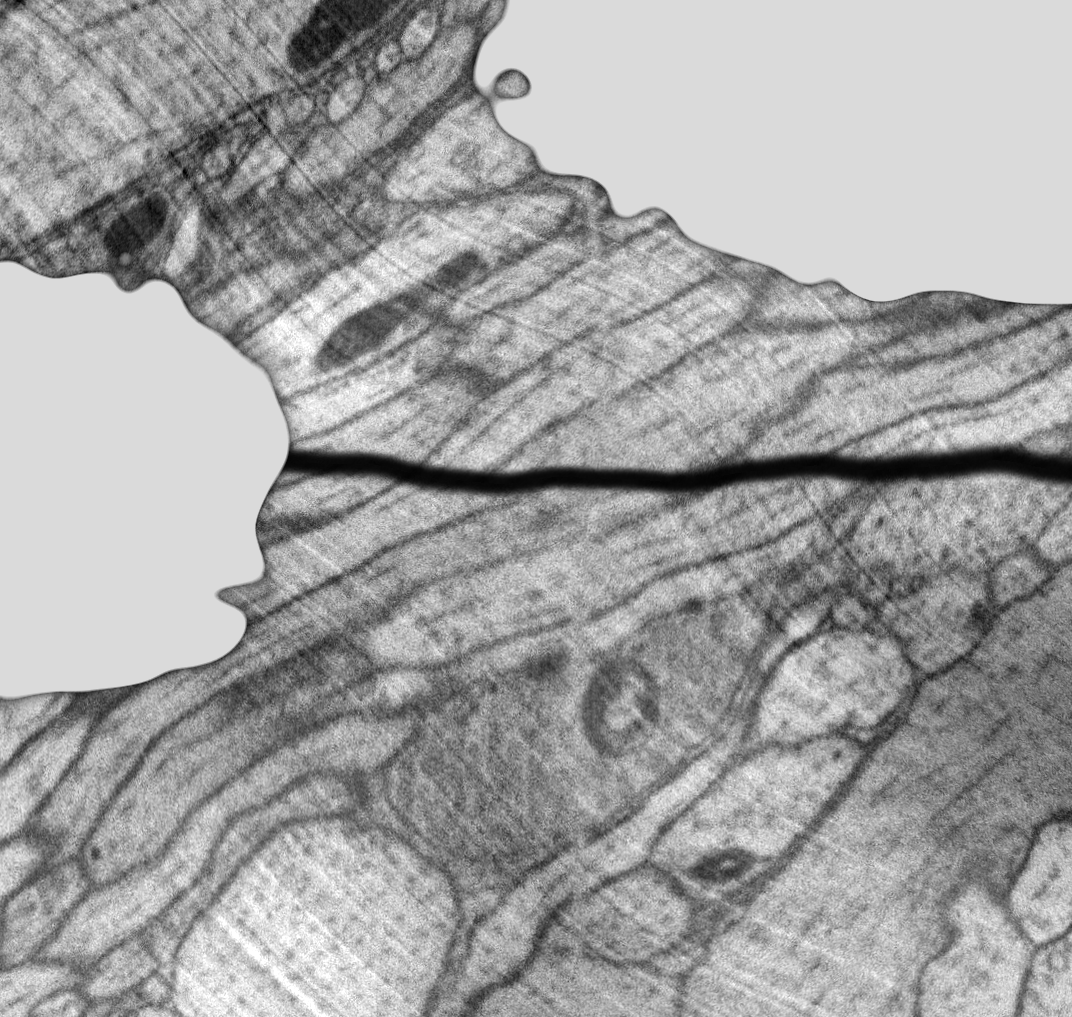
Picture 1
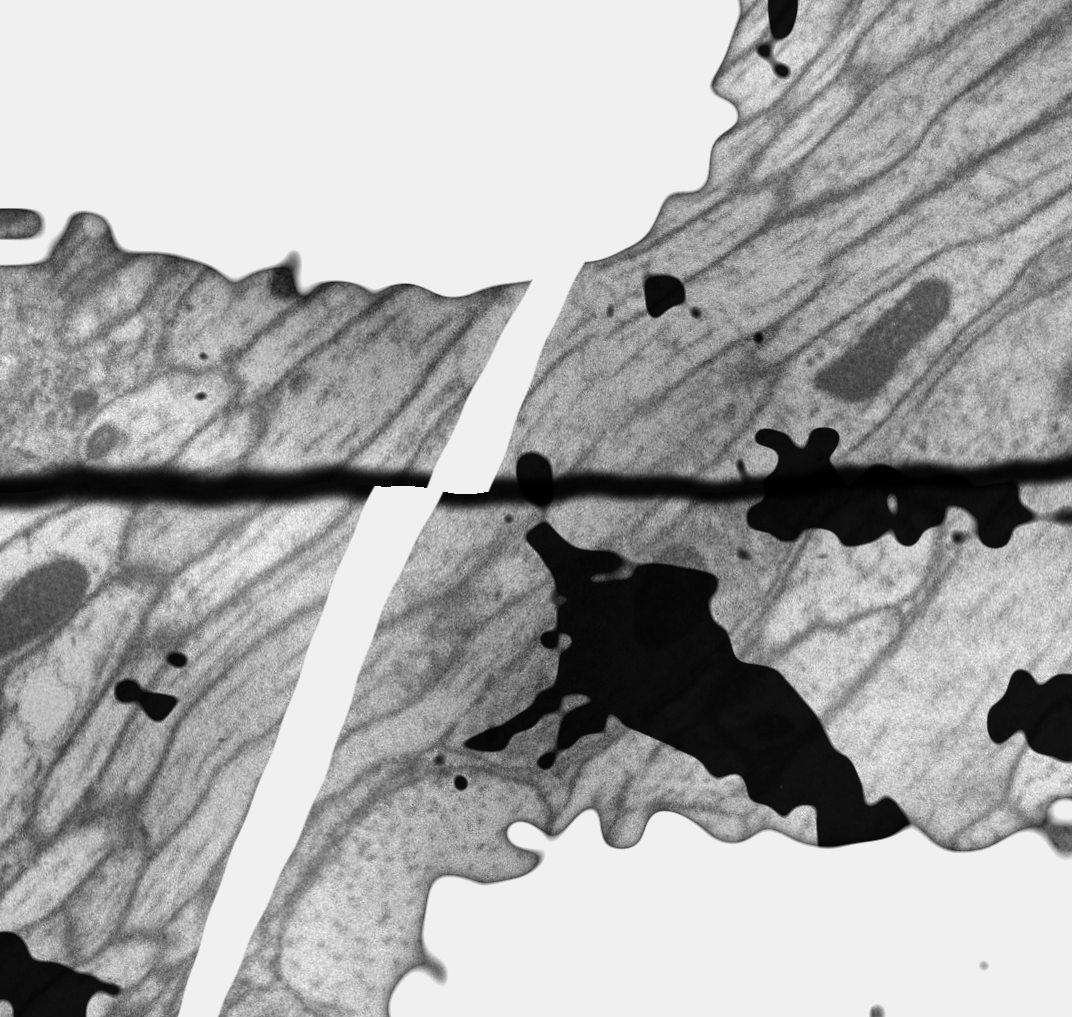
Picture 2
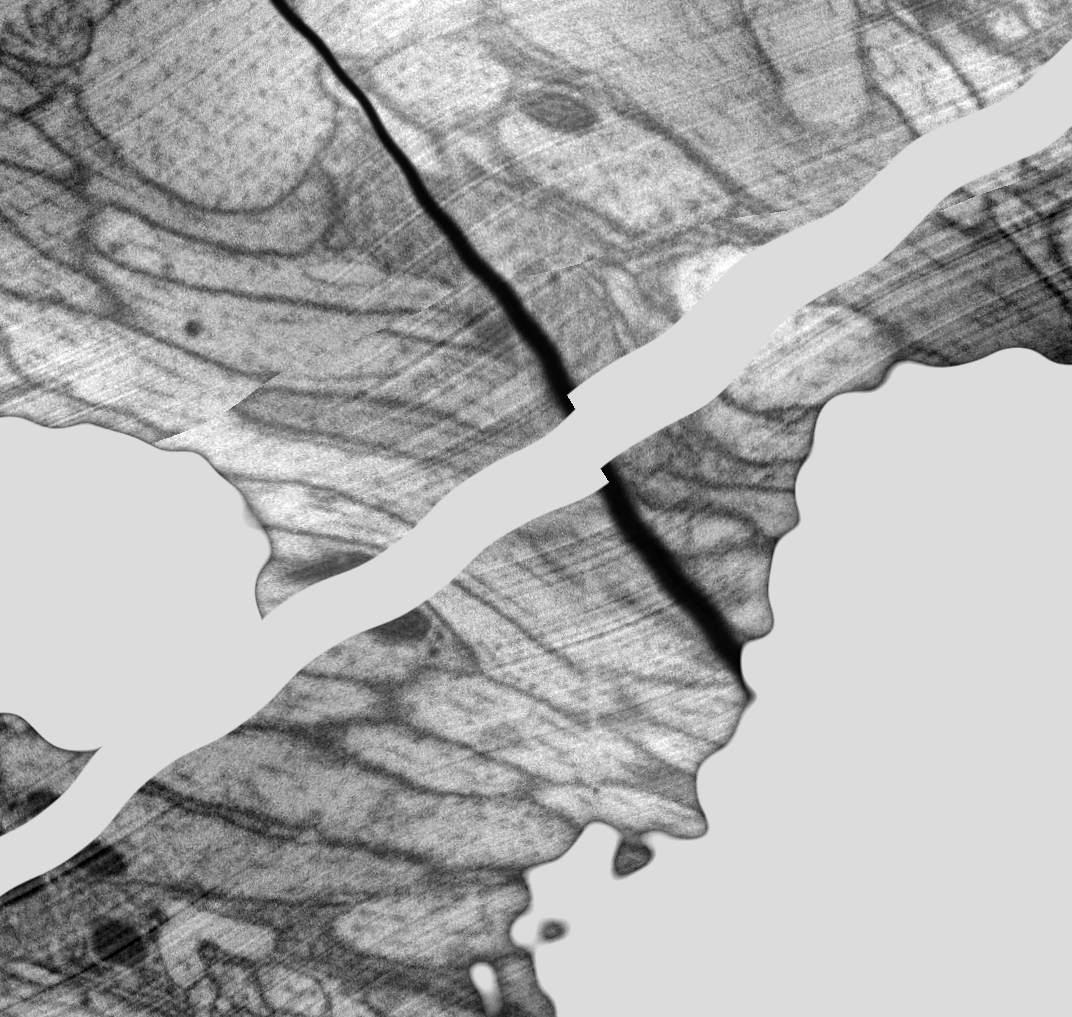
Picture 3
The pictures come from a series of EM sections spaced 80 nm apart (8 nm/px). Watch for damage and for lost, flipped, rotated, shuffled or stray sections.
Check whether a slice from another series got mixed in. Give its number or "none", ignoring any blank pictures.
none

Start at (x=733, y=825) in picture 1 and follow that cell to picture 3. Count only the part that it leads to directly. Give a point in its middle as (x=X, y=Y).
(x=564, y=138)

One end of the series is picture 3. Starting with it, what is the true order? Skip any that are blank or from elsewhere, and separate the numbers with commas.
3, 1, 2

